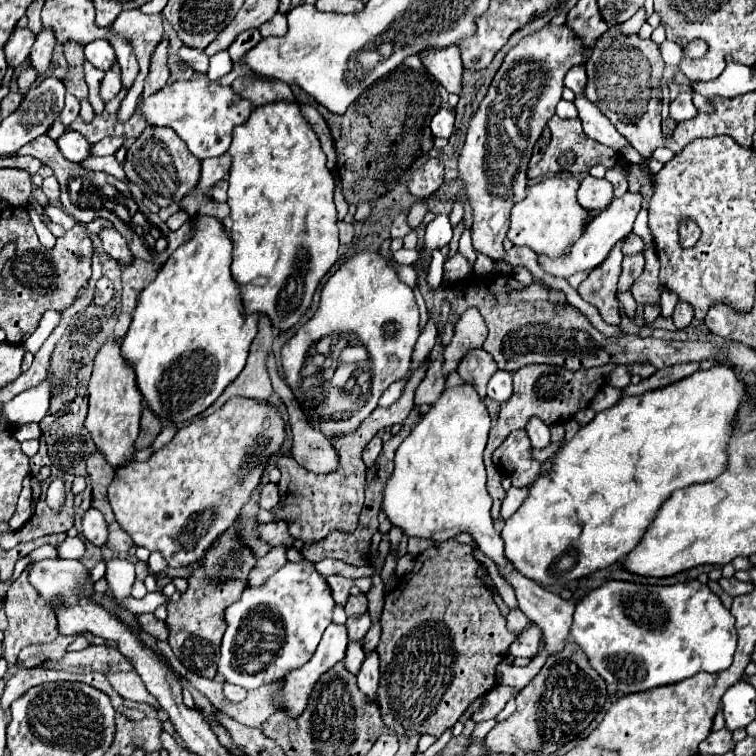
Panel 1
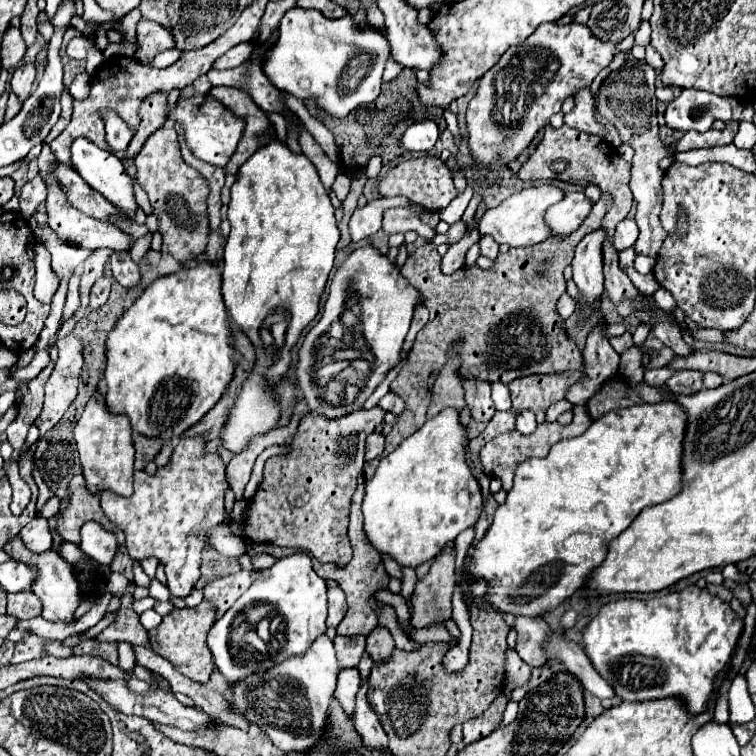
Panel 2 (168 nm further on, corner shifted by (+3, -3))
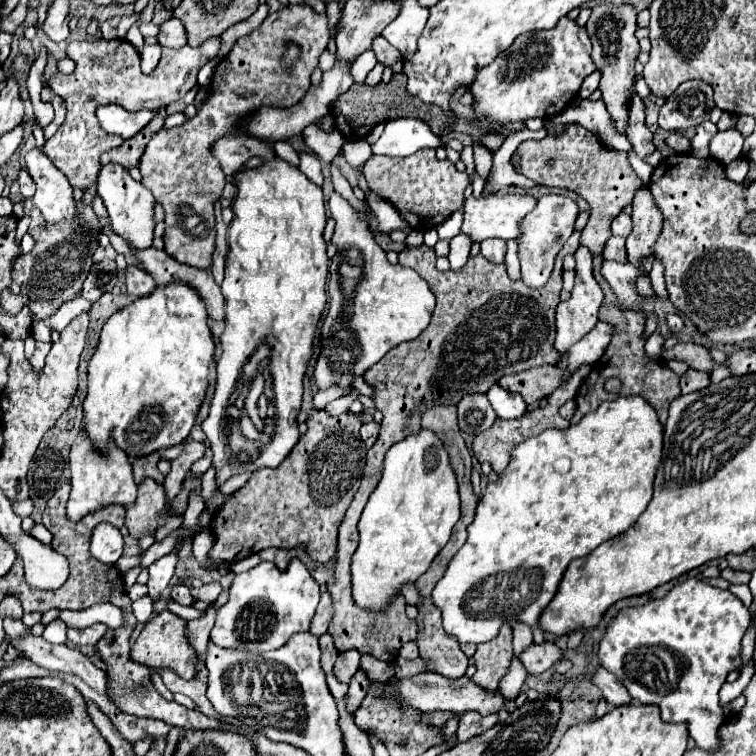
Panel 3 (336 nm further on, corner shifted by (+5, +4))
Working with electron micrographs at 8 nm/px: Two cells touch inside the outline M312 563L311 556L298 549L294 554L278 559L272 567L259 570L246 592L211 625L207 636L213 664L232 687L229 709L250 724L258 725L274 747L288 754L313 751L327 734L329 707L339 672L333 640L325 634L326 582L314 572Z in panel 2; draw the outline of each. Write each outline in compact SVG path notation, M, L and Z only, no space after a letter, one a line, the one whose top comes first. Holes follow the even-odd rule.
M298 549L294 554L278 559L272 567L259 570L246 592L234 605L229 606L221 619L215 620L211 625L207 645L212 652L213 664L226 677L228 683L233 684L252 674L260 674L284 662L288 657L301 655L316 637L325 634L328 609L326 582L314 572L312 563L311 556Z
M322 634L316 637L312 645L301 655L288 657L284 662L272 666L271 669L233 682L231 684L232 701L229 702L228 707L233 713L244 717L250 724L258 725L274 747L288 754L293 752L307 754L313 751L321 738L327 734L329 707L337 686L338 672L333 640L326 634Z

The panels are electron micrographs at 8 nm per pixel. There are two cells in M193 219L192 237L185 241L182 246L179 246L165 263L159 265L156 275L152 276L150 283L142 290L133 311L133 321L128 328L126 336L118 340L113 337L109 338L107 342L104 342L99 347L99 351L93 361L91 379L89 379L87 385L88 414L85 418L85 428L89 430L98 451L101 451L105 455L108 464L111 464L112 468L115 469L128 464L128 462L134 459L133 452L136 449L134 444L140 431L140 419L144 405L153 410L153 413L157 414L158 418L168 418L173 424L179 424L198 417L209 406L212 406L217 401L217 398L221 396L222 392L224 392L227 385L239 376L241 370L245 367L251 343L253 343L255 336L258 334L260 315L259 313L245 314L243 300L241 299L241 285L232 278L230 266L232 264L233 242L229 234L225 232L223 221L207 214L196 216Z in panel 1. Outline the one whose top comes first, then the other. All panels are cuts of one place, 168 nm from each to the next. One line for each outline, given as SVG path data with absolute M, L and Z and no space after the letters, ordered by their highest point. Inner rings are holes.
M207 214L193 219L192 237L159 265L156 275L142 290L133 311L133 321L121 343L122 355L135 369L137 387L145 405L158 418L168 418L173 424L198 417L239 376L260 322L259 313L245 314L241 285L232 278L230 267L233 242L225 232L223 221Z
M111 337L99 347L93 361L91 379L88 381L88 414L85 428L98 451L101 451L112 468L119 468L133 461L135 439L140 431L140 419L144 409L144 399L137 387L135 369L124 358L121 350L122 338Z

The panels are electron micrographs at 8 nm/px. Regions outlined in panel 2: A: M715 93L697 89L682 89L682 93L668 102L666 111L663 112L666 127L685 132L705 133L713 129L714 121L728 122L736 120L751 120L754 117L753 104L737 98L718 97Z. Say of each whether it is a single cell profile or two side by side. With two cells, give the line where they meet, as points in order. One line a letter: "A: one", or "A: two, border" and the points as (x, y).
A: one

